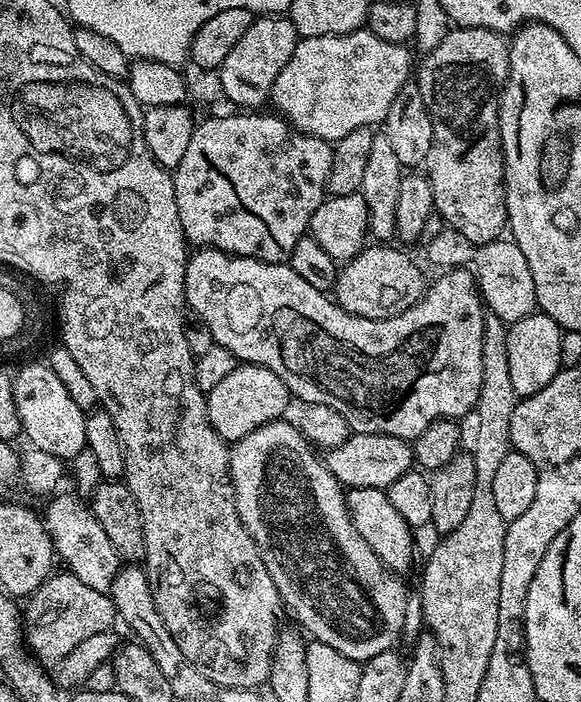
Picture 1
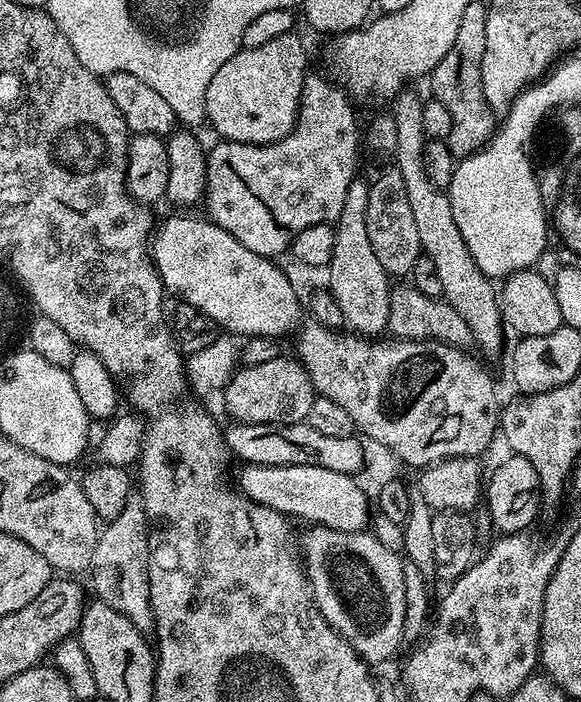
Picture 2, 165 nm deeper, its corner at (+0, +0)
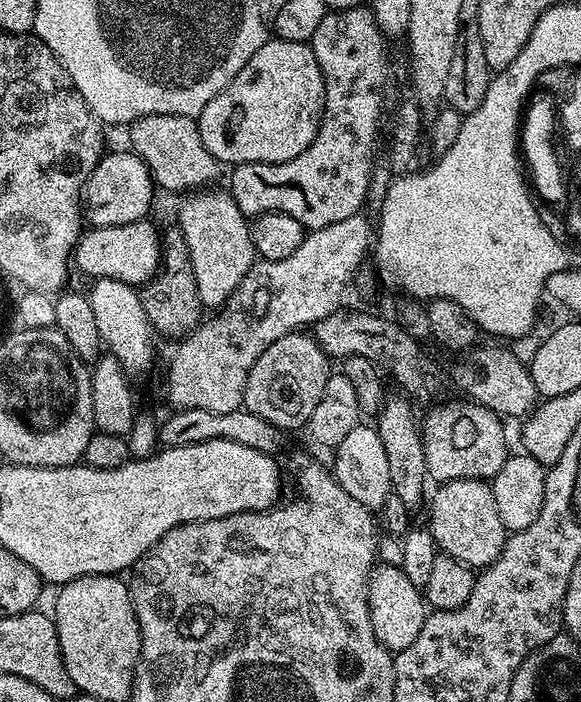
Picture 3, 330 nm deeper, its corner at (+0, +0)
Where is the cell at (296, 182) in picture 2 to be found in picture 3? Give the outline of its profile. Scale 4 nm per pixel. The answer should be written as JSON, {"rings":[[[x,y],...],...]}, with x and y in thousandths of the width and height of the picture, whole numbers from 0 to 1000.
{"rings":[[[621,9],[597,11],[587,17],[566,14],[554,26],[547,43],[540,43],[534,61],[540,71],[540,83],[547,83],[547,94],[554,100],[554,111],[558,113],[558,167],[551,171],[551,184],[540,197],[540,202],[534,202],[534,208],[527,208],[527,214],[520,214],[520,219],[513,219],[513,225],[499,225],[484,234],[404,235],[398,241],[399,264],[396,264],[403,288],[420,301],[422,308],[439,311],[449,308],[454,302],[484,302],[485,305],[499,305],[499,311],[513,311],[513,316],[530,328],[552,325],[554,322],[575,322],[575,316],[589,316],[589,311],[611,308],[628,295],[640,241],[649,238],[651,234],[651,228],[647,228],[647,204],[654,199],[654,164],[661,160],[661,61],[664,61],[664,53],[644,31],[640,13]]]}

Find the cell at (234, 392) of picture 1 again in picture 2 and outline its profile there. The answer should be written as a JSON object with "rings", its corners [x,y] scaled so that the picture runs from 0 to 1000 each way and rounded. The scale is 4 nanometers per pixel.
{"rings":[[[487,506],[472,510],[472,516],[451,516],[444,521],[415,523],[399,531],[382,560],[386,581],[399,591],[398,597],[410,603],[454,603],[454,604],[513,604],[528,600],[534,578],[546,567],[542,550],[534,544],[527,527],[508,510],[491,510]]]}

